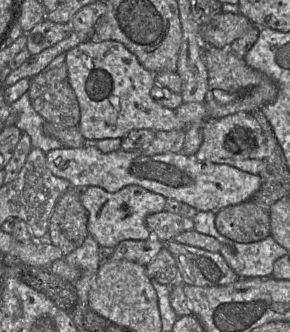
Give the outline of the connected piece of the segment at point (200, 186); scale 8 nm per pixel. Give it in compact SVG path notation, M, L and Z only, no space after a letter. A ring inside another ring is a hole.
M94 142L79 148L57 148L46 153L46 164L57 177L68 180L72 186L84 189L101 187L116 192L127 185L139 185L195 207L198 211L217 212L225 207L253 199L262 185L260 175L245 172L228 164L201 162L194 155L183 152L145 155L142 150L118 149L104 153Z

